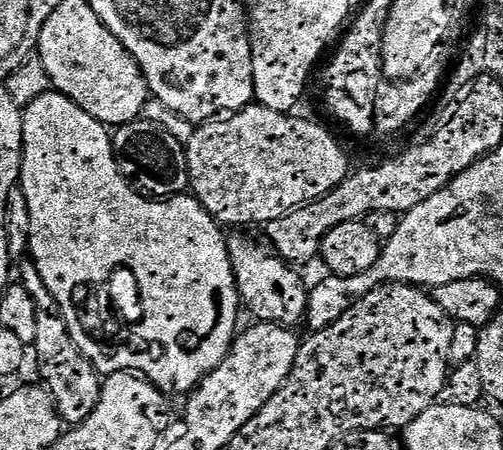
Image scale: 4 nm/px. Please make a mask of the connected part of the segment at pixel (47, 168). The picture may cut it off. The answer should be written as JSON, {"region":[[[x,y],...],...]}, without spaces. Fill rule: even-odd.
{"region":[[[55,90],[48,92],[46,96],[37,97],[23,109],[24,150],[18,181],[19,191],[24,191],[24,200],[28,203],[28,220],[32,223],[28,228],[28,248],[36,259],[36,272],[40,275],[45,290],[56,299],[56,304],[60,307],[59,315],[67,324],[76,348],[98,373],[135,372],[148,379],[151,384],[155,384],[165,394],[191,393],[197,385],[215,373],[216,368],[227,358],[233,340],[238,335],[236,319],[239,318],[240,312],[242,313],[242,305],[240,292],[236,289],[236,279],[232,273],[232,263],[228,257],[225,233],[220,233],[221,225],[216,217],[192,194],[181,194],[171,198],[149,198],[133,188],[129,177],[120,171],[114,140],[104,123],[86,114],[86,110],[78,107],[68,96],[63,96]],[[95,339],[105,340],[110,347],[116,348],[116,352],[107,352]]]}

